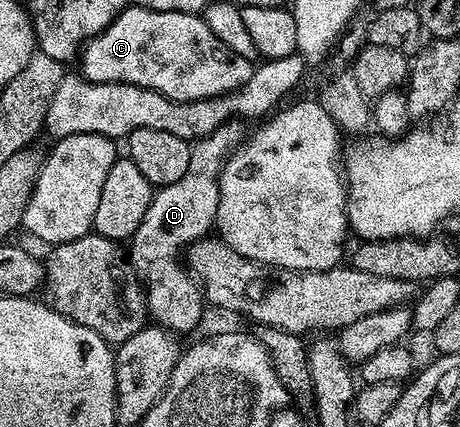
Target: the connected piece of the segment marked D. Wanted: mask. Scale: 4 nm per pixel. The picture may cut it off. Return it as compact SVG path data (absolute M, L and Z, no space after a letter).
M240 122L224 124L214 130L214 134L192 144L186 174L182 174L178 182L163 185L153 195L150 210L146 210L146 218L142 218L142 226L138 226L127 249L128 258L148 296L149 317L159 327L177 334L194 331L204 316L204 293L182 257L189 244L205 239L211 233L208 231L213 231L218 214L220 172L228 157L245 139L244 128Z

